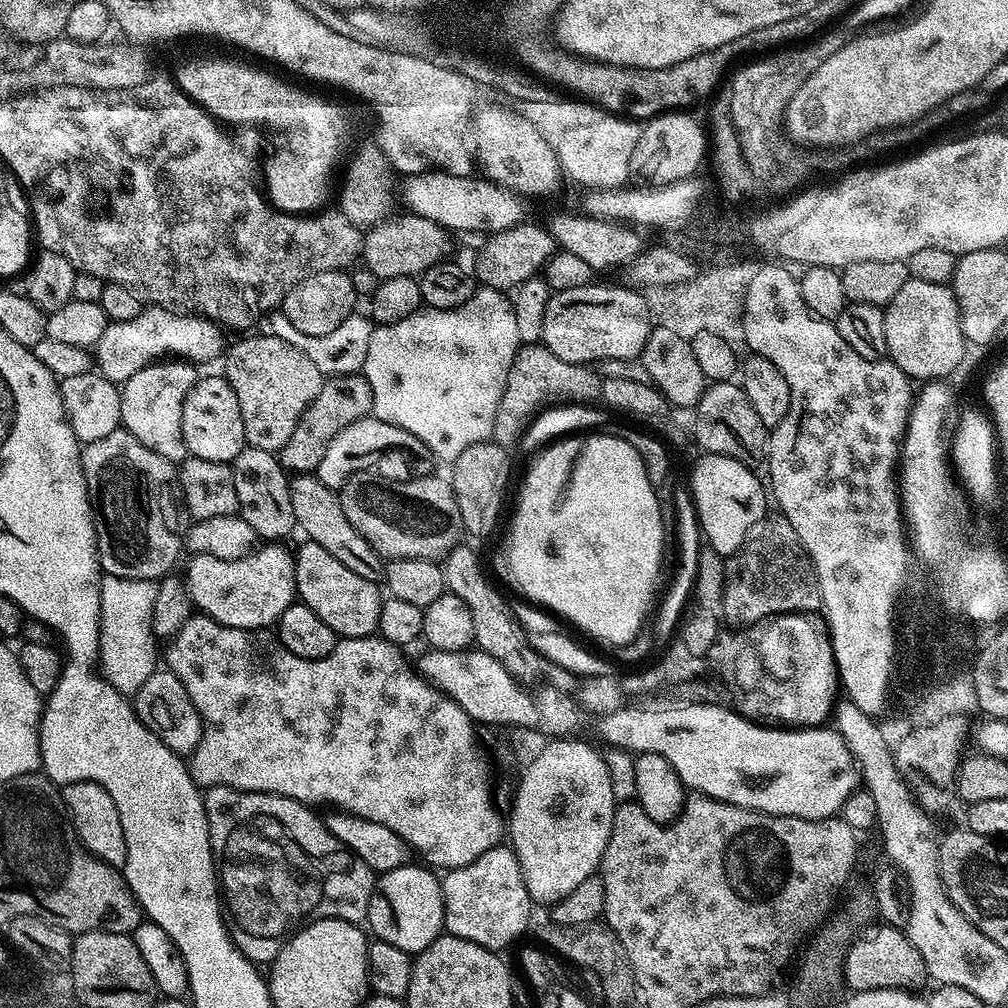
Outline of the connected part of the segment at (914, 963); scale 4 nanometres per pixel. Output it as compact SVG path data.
M880 926L877 932L869 931L855 940L846 954L844 982L852 992L882 990L883 988L919 989L928 972L922 956L914 948L904 930Z

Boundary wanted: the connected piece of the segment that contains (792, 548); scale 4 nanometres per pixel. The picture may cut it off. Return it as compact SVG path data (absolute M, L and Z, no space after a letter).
M775 515L761 520L744 545L734 555L727 557L721 602L725 625L728 623L736 628L748 628L751 624L759 625L774 616L800 614L808 610L804 608L817 607L818 593L812 562L800 545L794 526L790 526L784 515Z

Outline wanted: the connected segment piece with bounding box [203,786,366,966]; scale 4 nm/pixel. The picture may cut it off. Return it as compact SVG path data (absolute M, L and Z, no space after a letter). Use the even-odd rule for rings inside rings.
M214 786L203 793L204 809L208 815L208 833L212 843L212 858L216 862L218 880L226 880L226 872L230 872L230 894L234 900L222 900L232 902L236 908L252 908L252 944L254 952L258 956L252 959L252 963L260 966L260 946L266 944L277 956L282 946L295 932L320 920L320 914L316 910L322 906L326 896L336 896L334 888L334 876L342 874L354 874L354 866L366 866L362 858L358 858L334 834L330 834L327 828L325 832L288 832L288 828L278 820L274 814L264 814L264 804L270 804L270 800L264 798L264 792L237 792L230 786ZM236 834L246 834L246 838L252 838L250 842L238 842Z

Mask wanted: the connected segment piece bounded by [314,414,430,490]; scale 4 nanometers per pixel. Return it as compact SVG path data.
M372 414L364 416L358 422L350 422L346 430L338 430L334 438L330 438L330 446L326 446L326 455L322 462L318 462L314 475L333 490L343 488L344 483L350 479L353 472L369 467L368 464L375 456L384 456L387 452L401 452L408 460L429 459L430 453L426 445L413 434L398 426L376 419Z

